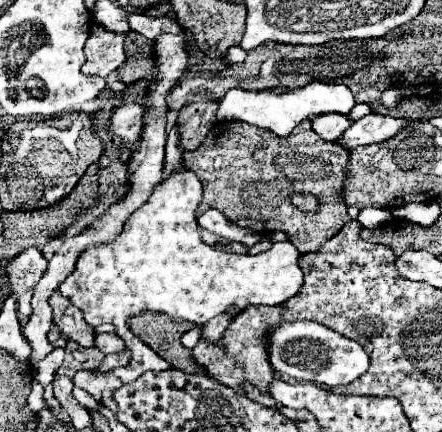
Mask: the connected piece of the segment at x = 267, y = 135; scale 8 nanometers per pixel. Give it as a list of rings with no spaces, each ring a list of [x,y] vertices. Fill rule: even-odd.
[[[237,120],[217,122],[199,148],[183,152],[183,164],[187,170],[193,168],[203,184],[203,200],[197,214],[209,206],[259,234],[283,230],[301,254],[317,252],[325,240],[351,220],[347,204],[341,198],[349,148],[339,142],[321,140],[311,128],[311,120],[303,120],[285,138]],[[295,194],[313,194],[319,200],[319,210],[301,212],[301,208],[293,208],[291,198]]]

